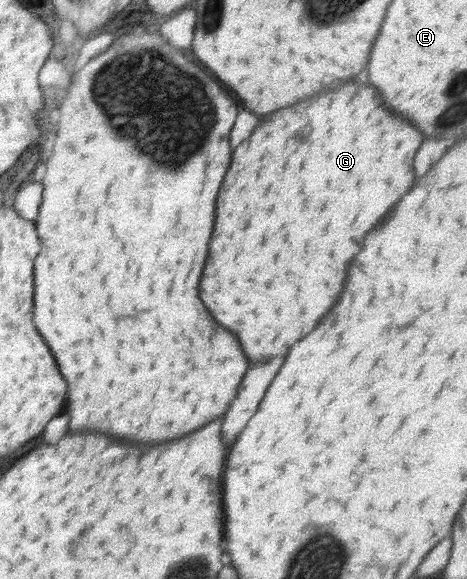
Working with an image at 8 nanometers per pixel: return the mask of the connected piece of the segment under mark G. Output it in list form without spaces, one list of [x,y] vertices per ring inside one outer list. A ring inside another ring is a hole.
[[[352,79],[340,84],[334,91],[324,91],[324,93],[304,99],[296,105],[290,105],[290,107],[278,109],[276,113],[266,115],[260,121],[260,125],[254,129],[254,133],[238,145],[238,149],[232,155],[234,157],[232,165],[224,177],[224,183],[222,183],[216,199],[216,227],[214,227],[214,235],[212,235],[214,239],[210,241],[210,247],[208,247],[206,267],[202,273],[200,299],[206,303],[212,317],[220,325],[224,325],[226,329],[230,329],[232,333],[236,333],[240,337],[242,349],[244,349],[246,357],[250,359],[250,363],[261,362],[274,355],[286,355],[290,351],[290,347],[296,341],[300,341],[302,337],[306,337],[306,333],[310,333],[310,329],[314,329],[314,325],[320,321],[320,317],[326,311],[330,311],[330,307],[334,305],[334,301],[342,289],[342,281],[346,279],[346,267],[348,267],[350,259],[358,253],[360,243],[366,233],[378,225],[386,215],[386,211],[390,210],[394,203],[398,203],[414,185],[415,175],[412,161],[423,141],[424,135],[408,118],[388,110],[382,104],[382,96],[380,96],[378,88],[370,85],[360,86],[356,79]],[[306,129],[310,129],[310,133],[306,137],[302,137],[302,133]]]

